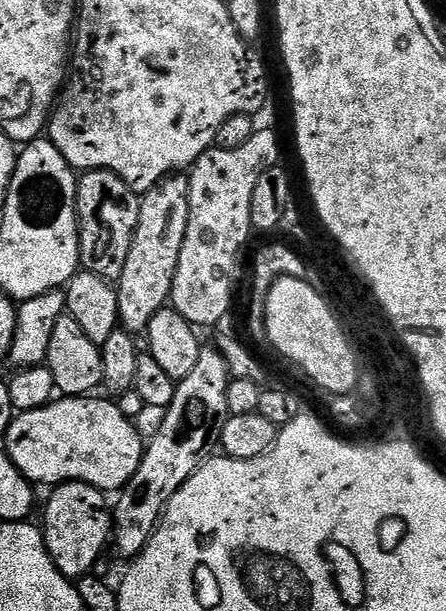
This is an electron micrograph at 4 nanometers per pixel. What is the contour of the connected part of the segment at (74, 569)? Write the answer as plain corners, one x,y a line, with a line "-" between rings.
62,483
51,488
52,496
48,499
48,504
44,507
44,523
42,530
44,533
44,544
58,569
58,573
65,575
67,579
79,581
84,575
91,575
97,570
96,562
100,559
100,554
104,551
104,546
109,546
112,538
112,513
110,503
106,500
105,492
100,491
89,483

